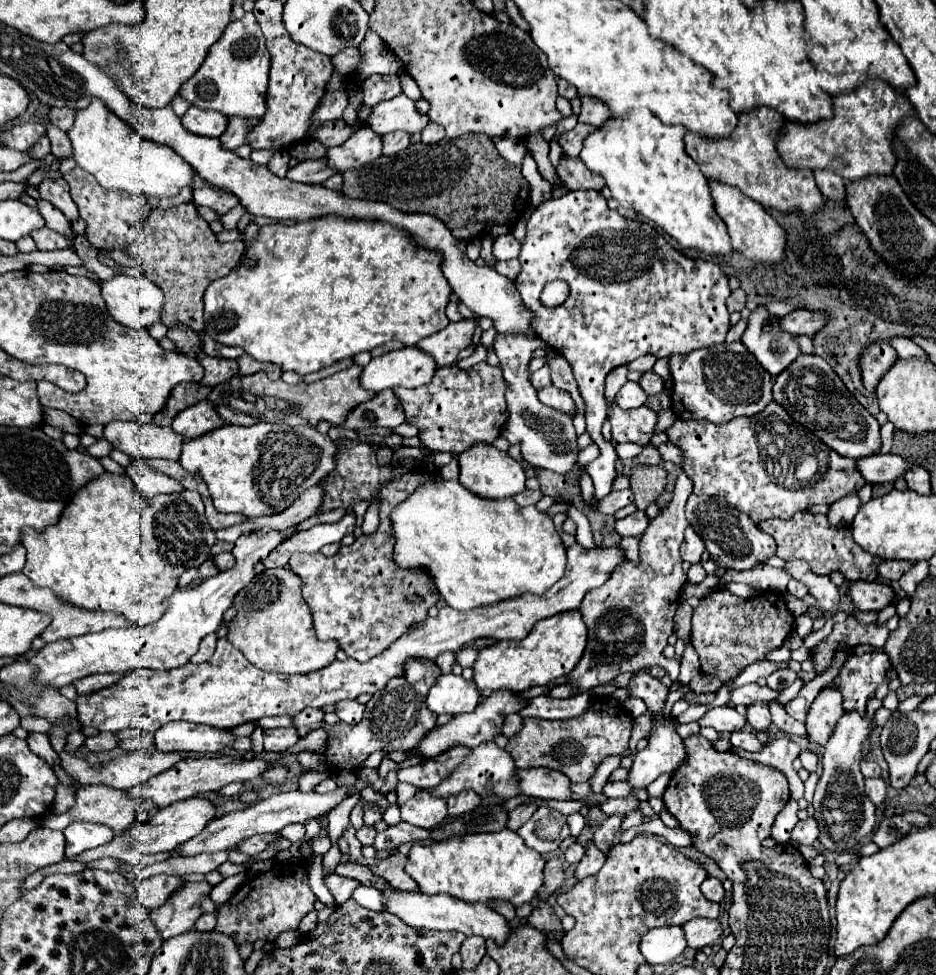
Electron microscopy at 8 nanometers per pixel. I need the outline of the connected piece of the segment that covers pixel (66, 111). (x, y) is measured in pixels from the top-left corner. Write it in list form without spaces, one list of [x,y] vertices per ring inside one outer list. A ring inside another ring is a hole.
[[[54,107],[50,109],[50,123],[62,131],[68,131],[74,125],[74,111],[70,107]]]

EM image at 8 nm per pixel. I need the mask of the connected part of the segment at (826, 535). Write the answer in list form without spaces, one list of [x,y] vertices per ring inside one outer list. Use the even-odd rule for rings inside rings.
[[[796,513],[792,519],[766,519],[760,529],[776,539],[776,555],[784,561],[788,559],[804,559],[810,563],[812,571],[818,575],[830,575],[832,571],[840,571],[848,581],[874,581],[878,577],[876,567],[882,561],[876,555],[868,555],[854,539],[852,529],[848,525],[834,527],[828,521],[828,515],[814,513]]]

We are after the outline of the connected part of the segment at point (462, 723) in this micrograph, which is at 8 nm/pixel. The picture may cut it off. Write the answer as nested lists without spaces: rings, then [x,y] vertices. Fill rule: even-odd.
[[[494,691],[490,693],[478,707],[474,713],[464,713],[464,715],[454,715],[446,725],[436,727],[432,731],[428,731],[428,735],[424,735],[424,739],[420,739],[420,743],[408,753],[408,755],[420,755],[422,759],[432,759],[440,753],[444,753],[448,747],[456,747],[456,745],[464,745],[464,747],[476,747],[482,741],[494,741],[500,735],[504,717],[510,713],[520,711],[522,707],[526,707],[526,699],[520,697],[520,693],[512,693],[512,691]]]

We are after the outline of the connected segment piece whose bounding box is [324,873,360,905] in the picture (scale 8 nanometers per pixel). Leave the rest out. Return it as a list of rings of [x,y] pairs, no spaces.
[[[326,875],[324,877],[324,883],[326,883],[326,887],[328,887],[328,891],[332,893],[332,897],[334,897],[334,901],[340,905],[340,903],[344,903],[344,901],[348,901],[350,899],[350,895],[352,895],[352,891],[360,885],[360,883],[356,883],[356,879],[348,879],[348,877],[340,877],[340,875]]]

